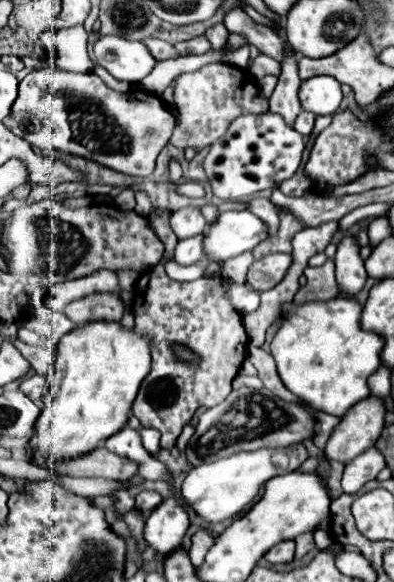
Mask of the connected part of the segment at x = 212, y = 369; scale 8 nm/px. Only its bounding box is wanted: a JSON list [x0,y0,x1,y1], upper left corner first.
[132,211,248,449]

